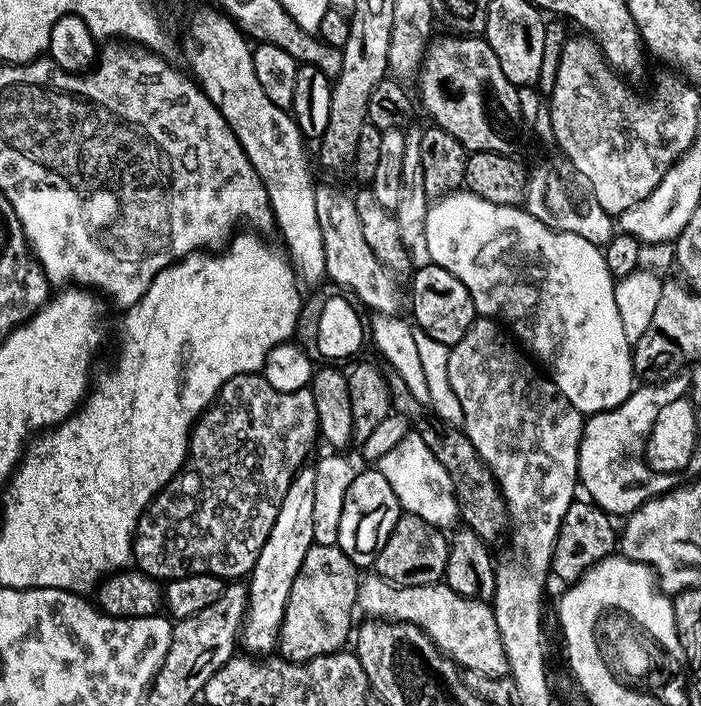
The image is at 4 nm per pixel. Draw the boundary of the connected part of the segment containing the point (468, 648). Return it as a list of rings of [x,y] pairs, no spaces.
[[[368,575],[360,580],[358,593],[358,608],[361,613],[365,612],[365,617],[400,620],[403,624],[418,626],[461,669],[487,676],[508,676],[506,650],[502,646],[502,634],[498,634],[498,622],[492,613],[491,603],[459,596],[443,582],[397,588],[378,575]]]

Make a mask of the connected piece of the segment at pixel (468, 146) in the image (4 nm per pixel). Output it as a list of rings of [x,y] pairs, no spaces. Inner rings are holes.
[[[440,35],[429,43],[418,73],[420,100],[432,115],[431,123],[449,132],[469,153],[515,153],[522,126],[518,88],[502,74],[498,54],[480,36]]]

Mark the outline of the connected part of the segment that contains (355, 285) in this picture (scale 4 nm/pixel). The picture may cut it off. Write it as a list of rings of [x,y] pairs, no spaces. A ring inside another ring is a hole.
[[[336,188],[316,189],[316,209],[318,210],[318,226],[322,230],[322,246],[326,252],[327,279],[341,284],[365,309],[373,308],[381,312],[381,317],[392,318],[400,308],[400,288],[397,277],[387,272],[374,258],[374,250],[362,238],[362,225],[358,223],[358,210],[355,199],[351,195],[339,192]]]

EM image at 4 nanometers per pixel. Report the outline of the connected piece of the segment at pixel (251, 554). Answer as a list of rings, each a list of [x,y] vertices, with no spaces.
[[[243,372],[242,375],[227,380],[221,386],[220,391],[216,393],[215,400],[208,405],[204,415],[196,421],[188,437],[187,471],[183,473],[183,476],[185,475],[184,484],[167,484],[154,497],[151,504],[148,505],[148,509],[140,515],[140,521],[136,524],[136,534],[132,537],[132,554],[135,567],[146,573],[147,576],[156,577],[161,582],[178,580],[182,576],[193,576],[203,572],[209,572],[210,575],[221,578],[247,577],[255,566],[258,554],[262,550],[262,546],[278,518],[278,506],[282,506],[282,498],[286,498],[286,490],[290,490],[290,482],[296,477],[297,472],[305,467],[307,460],[304,459],[307,458],[308,451],[312,448],[312,443],[317,443],[317,422],[318,414],[314,410],[314,394],[311,387],[307,386],[300,390],[294,390],[293,393],[279,393],[278,390],[274,390],[274,387],[270,386],[270,382],[267,381],[264,375],[254,372]]]

